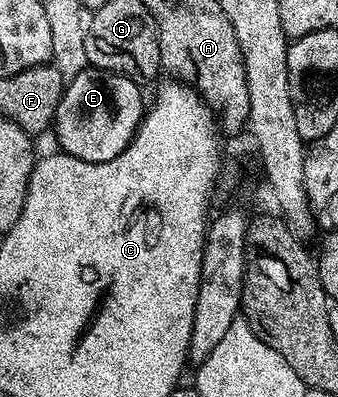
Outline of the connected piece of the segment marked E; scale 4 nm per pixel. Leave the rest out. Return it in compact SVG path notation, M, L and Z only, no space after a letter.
M87 68L81 70L74 78L65 83L60 104L56 108L56 116L52 123L52 134L58 137L57 149L64 154L71 154L85 162L107 162L124 148L134 138L135 132L138 131L138 125L142 123L144 113L144 102L142 106L143 87L139 83L124 75L113 74L112 71Z

